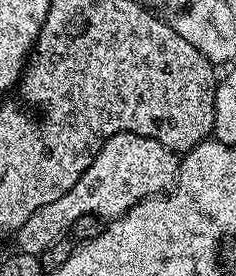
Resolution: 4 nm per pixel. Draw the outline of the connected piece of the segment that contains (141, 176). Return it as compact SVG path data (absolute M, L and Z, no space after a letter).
M115 134L103 145L101 152L97 152L93 164L83 173L81 180L77 180L77 184L73 184L61 200L53 200L53 204L29 216L17 235L18 249L25 254L42 256L49 244L64 237L70 231L67 229L86 214L100 214L106 220L122 218L138 202L162 195L176 181L180 161L176 151L165 148L165 144L149 136Z

